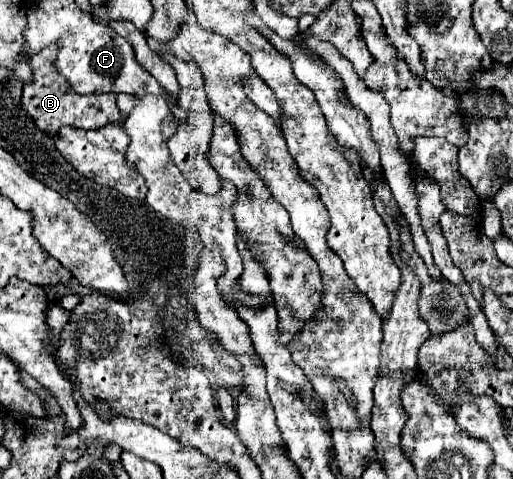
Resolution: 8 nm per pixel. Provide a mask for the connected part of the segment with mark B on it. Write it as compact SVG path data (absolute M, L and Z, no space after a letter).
M47 47L29 59L35 81L31 85L23 87L21 107L37 123L37 127L49 135L55 135L65 125L89 131L89 129L99 129L113 121L119 121L121 115L115 107L115 95L113 93L111 95L77 95L69 87L69 83L61 75L57 75L57 71L53 69L51 61L53 61L55 53L57 53L55 47Z

